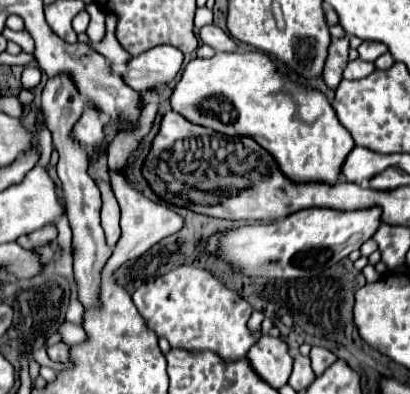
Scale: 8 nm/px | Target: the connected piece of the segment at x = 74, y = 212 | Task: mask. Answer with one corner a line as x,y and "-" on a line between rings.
65,75
51,77
43,89
41,97
41,113
43,121
47,123
47,129
53,135
53,147
59,153
59,163
57,163
57,175
63,185
63,193
67,195
67,217
69,225
73,231
73,243
75,243
75,259
73,259
73,269
75,269
75,283
77,283
77,299
81,305
87,307
99,307
99,283
101,283
101,271
103,263
107,261
107,255
111,255
111,247
105,243
105,233
99,223
99,209
101,209
101,195
97,185
87,173
87,153
81,143
73,139
73,127
83,115
85,101
81,95
75,91
75,85
69,81

